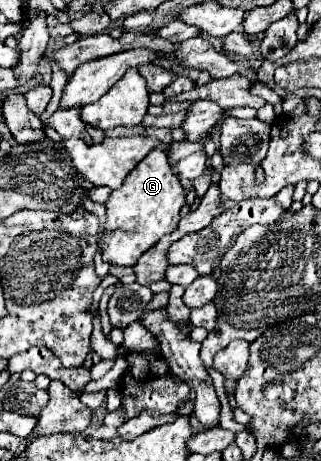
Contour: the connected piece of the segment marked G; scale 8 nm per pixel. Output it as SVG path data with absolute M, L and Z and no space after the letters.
M154 149L126 175L124 185L112 191L106 201L106 223L102 225L104 237L98 243L102 261L118 267L134 267L142 253L156 245L166 233L176 231L182 205L182 183L172 173L166 151Z

